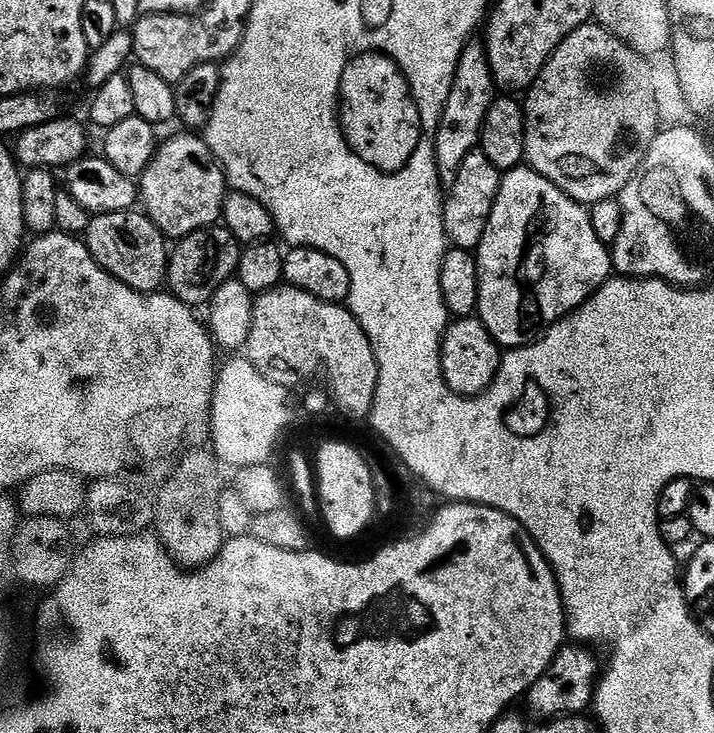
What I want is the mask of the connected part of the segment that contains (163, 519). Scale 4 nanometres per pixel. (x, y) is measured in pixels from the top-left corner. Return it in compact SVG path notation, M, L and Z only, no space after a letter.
M192 450L175 465L174 471L159 489L158 511L154 520L160 524L158 539L173 560L181 566L203 566L212 561L224 545L225 534L218 522L218 498L222 481L221 469L211 451Z

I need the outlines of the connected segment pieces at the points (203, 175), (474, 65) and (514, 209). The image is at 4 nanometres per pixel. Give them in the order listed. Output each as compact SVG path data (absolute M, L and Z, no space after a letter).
M184 130L181 136L172 136L168 141L157 147L150 166L138 177L138 200L143 211L159 226L165 237L179 242L189 232L196 232L200 228L213 227L221 219L224 211L226 195L226 177L224 169L216 163L215 156L208 151L208 144L203 135L193 134Z
M483 43L465 44L452 79L448 101L440 115L440 128L436 132L436 169L441 185L452 185L462 162L466 162L466 154L477 151L484 119L497 96L498 85L490 70L487 47Z
M531 166L503 173L482 242L475 248L474 255L478 266L475 315L504 350L524 346L530 338L583 306L614 272L609 245L603 244L598 234L594 234L588 208L570 199L557 184Z

